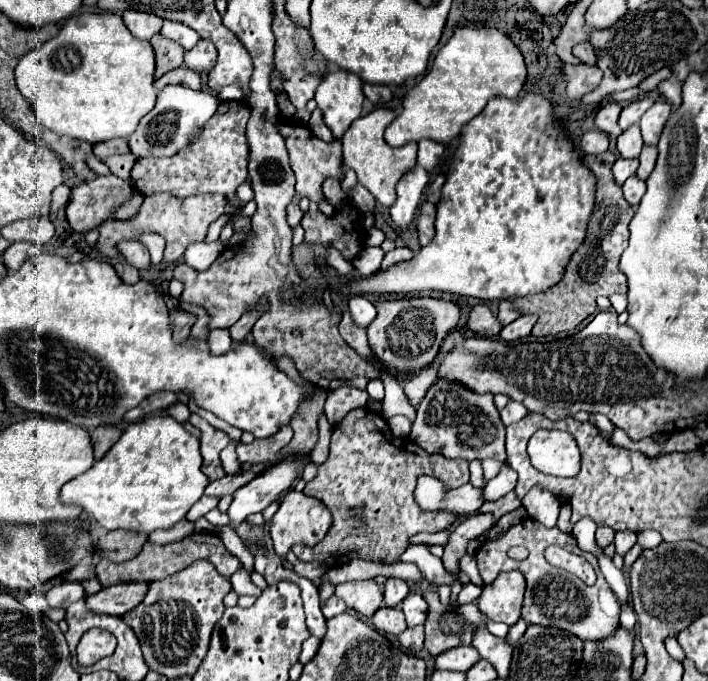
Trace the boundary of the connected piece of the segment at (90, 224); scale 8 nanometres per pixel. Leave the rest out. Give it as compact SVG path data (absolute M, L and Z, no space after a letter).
M115 175L83 181L71 191L71 199L65 209L67 221L75 231L91 231L105 219L111 219L113 211L131 195L131 185Z

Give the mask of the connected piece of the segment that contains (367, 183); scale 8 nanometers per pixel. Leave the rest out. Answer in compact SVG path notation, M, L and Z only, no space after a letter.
M375 107L369 115L359 117L351 123L351 127L343 135L343 165L351 167L357 173L357 179L363 187L371 191L371 195L385 207L391 207L395 201L395 183L401 179L409 167L417 165L417 143L410 142L403 147L389 147L383 139L387 125L395 119L395 113L385 107Z

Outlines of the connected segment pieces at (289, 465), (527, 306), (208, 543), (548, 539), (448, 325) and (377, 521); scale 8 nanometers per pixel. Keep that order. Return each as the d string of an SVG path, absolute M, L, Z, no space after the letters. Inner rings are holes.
M289 457L289 459L281 461L279 465L271 467L269 471L265 471L263 475L255 477L241 489L237 489L233 493L233 503L229 507L233 525L241 523L251 513L263 511L271 501L279 499L283 495L283 491L287 491L293 485L293 481L297 477L297 469L305 461L307 461L305 457Z
M605 151L601 155L587 155L583 157L585 167L589 167L597 177L597 203L593 211L593 219L587 229L587 239L581 243L579 251L571 257L563 279L543 295L527 295L525 299L515 299L515 307L521 313L535 313L539 315L537 325L533 327L533 337L547 337L565 331L573 331L585 321L589 315L597 311L595 299L599 295L613 295L613 293L627 293L627 279L619 269L619 257L627 247L629 241L629 221L633 219L635 211L623 199L621 187L615 183L611 167L615 163L615 155Z
M191 533L181 541L169 543L169 545L153 545L147 543L143 546L139 555L131 561L123 561L123 563L111 563L107 559L101 559L95 567L95 575L99 579L99 583L103 587L115 585L115 583L129 583L133 581L131 577L139 577L139 581L157 581L157 579L165 579L167 575L175 575L177 571L183 571L185 567L189 567L191 563L195 563L197 559L207 559L209 563L215 565L215 569L223 575L223 577L231 577L237 569L241 569L241 561L237 557L233 557L225 545L221 543L221 539L215 533Z
M525 519L519 525L513 525L497 541L487 541L479 547L479 551L475 553L479 575L485 581L485 585L489 585L491 575L499 575L503 571L519 569L527 581L525 601L523 601L523 609L521 609L521 617L527 623L537 623L543 627L559 627L563 631L571 631L573 635L577 635L583 641L595 641L595 639L609 637L611 631L615 631L615 627L619 625L619 601L617 601L615 593L611 591L609 583L605 581L603 573L599 571L597 559L593 557L593 565L597 571L597 583L593 587L587 587L575 575L571 575L563 569L557 569L543 559L543 551L549 545L559 545L567 551L573 551L579 555L589 555L589 553L579 551L573 535L565 535L557 527L549 529L549 527L543 527L541 523L535 523L533 519ZM515 545L525 545L529 549L529 557L525 561L513 561L507 557L509 547L515 547Z
M431 297L395 301L379 299L375 307L377 317L367 327L369 347L381 359L381 363L387 363L387 367L395 367L399 371L419 371L429 365L437 357L443 339L455 329L461 317L461 309L455 303Z
M367 409L351 411L333 429L329 459L319 467L317 477L303 489L305 495L319 499L331 511L333 525L321 543L313 547L303 543L293 545L293 553L299 561L321 561L329 563L329 567L341 567L353 559L395 563L407 549L411 535L421 531L443 531L457 521L457 515L445 515L445 511L421 511L413 491L423 471L434 471L433 475L443 481L447 489L469 483L467 461L423 455L419 447L413 447L413 453L409 453L403 443L403 439L391 435L381 415ZM353 505L359 511L357 515L353 515Z

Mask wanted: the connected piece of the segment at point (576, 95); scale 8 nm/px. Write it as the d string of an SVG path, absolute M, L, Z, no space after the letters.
M563 65L561 71L569 79L569 83L567 83L569 99L581 99L585 93L591 93L603 79L601 71L597 67L589 67L589 65Z

